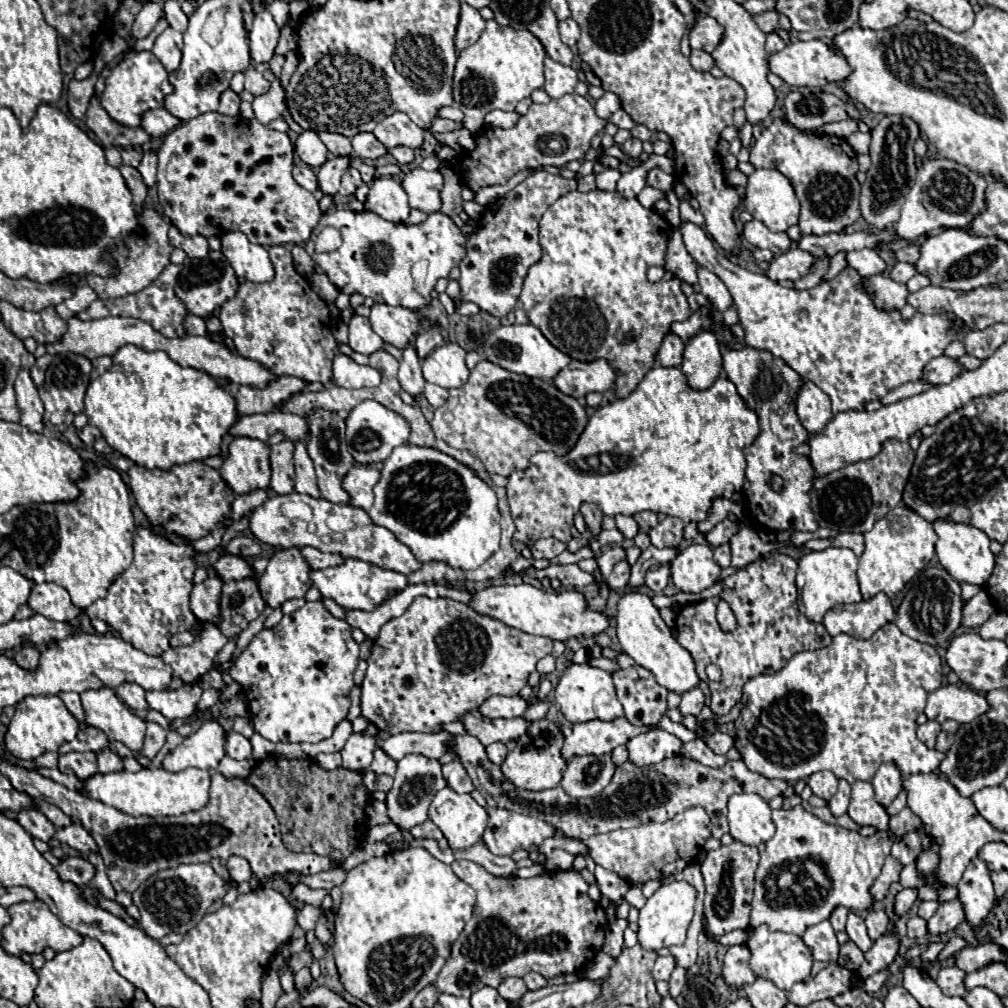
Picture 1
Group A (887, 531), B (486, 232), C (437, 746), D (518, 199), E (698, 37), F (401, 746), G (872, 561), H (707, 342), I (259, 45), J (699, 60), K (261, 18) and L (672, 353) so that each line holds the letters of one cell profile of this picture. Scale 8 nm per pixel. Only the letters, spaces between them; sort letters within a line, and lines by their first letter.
A G
B D
C F
E
H
I K
J
L

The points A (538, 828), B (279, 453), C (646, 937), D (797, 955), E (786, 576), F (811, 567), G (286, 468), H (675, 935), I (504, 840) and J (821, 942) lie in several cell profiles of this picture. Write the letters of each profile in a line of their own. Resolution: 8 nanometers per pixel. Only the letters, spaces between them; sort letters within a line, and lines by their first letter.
A I
B G
C H
D
E
F
J

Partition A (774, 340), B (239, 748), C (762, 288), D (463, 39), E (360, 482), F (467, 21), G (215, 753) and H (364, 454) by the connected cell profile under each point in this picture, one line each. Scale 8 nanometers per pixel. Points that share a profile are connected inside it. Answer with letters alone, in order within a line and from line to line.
A C
B
D F
E
G
H

